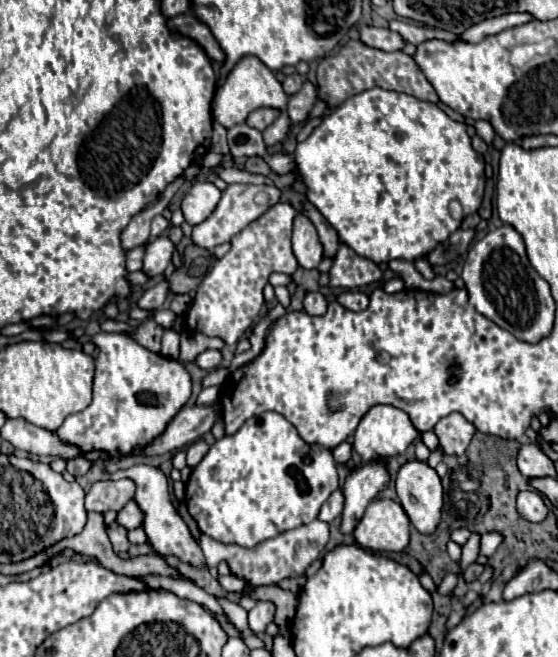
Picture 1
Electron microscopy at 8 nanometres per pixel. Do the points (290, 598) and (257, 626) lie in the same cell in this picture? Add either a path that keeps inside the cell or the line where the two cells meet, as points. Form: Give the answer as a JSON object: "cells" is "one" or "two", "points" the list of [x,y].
{"cells":"two","points":[[258,601],[269,601],[275,604],[276,612],[274,621]]}

